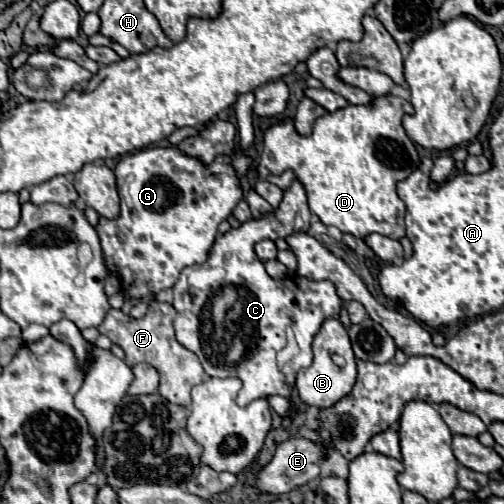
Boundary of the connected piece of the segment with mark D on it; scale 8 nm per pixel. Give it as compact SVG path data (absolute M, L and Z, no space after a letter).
M382 96L374 106L352 106L324 114L310 136L300 136L292 120L272 126L264 134L264 150L256 162L260 178L294 170L306 186L308 206L326 226L336 226L356 238L376 232L394 240L404 236L406 206L396 194L396 184L420 166L416 144L402 128L402 116L412 112L404 98Z

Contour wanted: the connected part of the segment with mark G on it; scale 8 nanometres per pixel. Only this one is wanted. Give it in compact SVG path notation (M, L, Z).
M152 146L124 156L114 172L120 194L120 216L116 220L100 218L100 226L96 230L102 242L106 268L116 270L122 276L126 300L140 299L150 292L172 288L182 268L204 264L214 244L218 224L226 220L236 202L242 200L240 180L232 166L232 156L228 154L218 156L208 166L202 160L180 152L176 146Z

